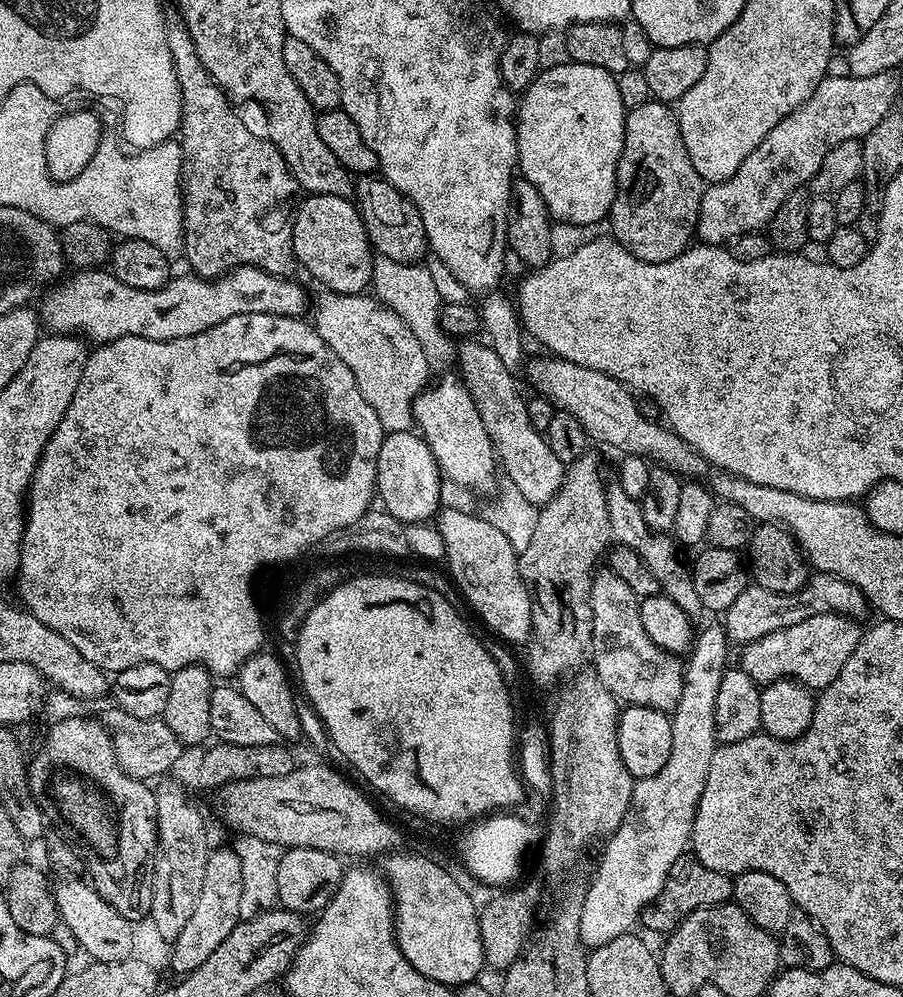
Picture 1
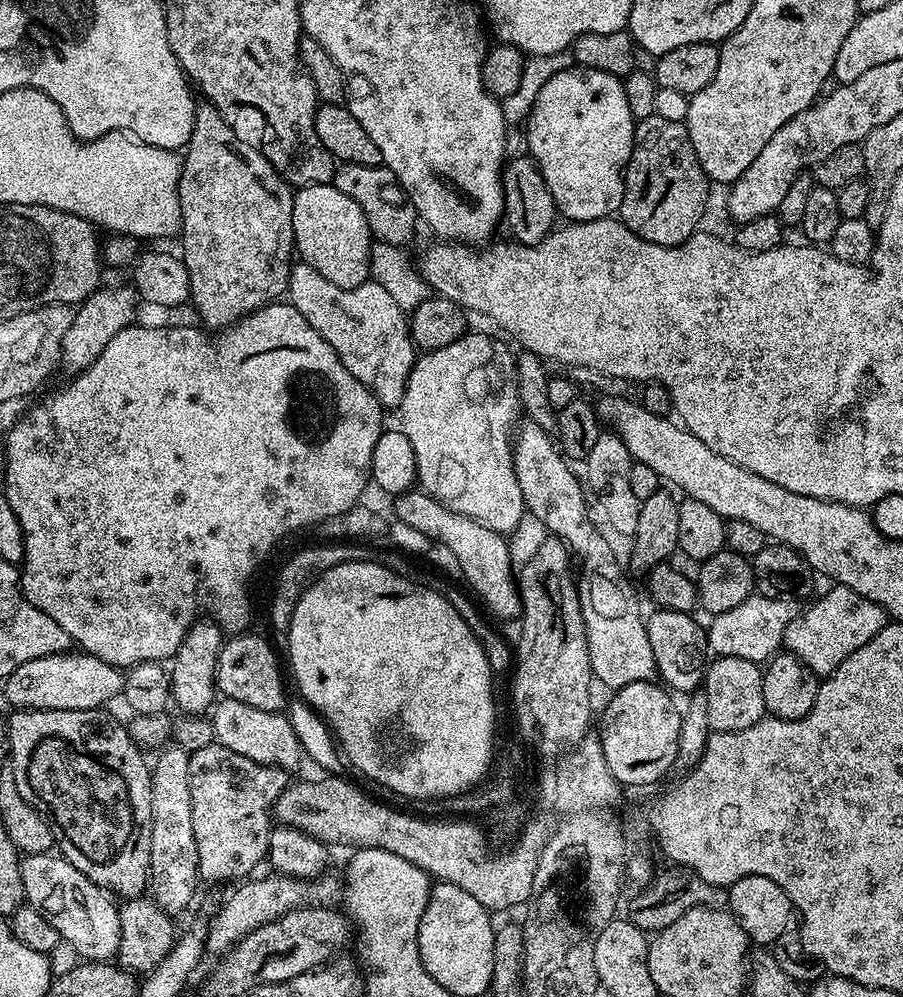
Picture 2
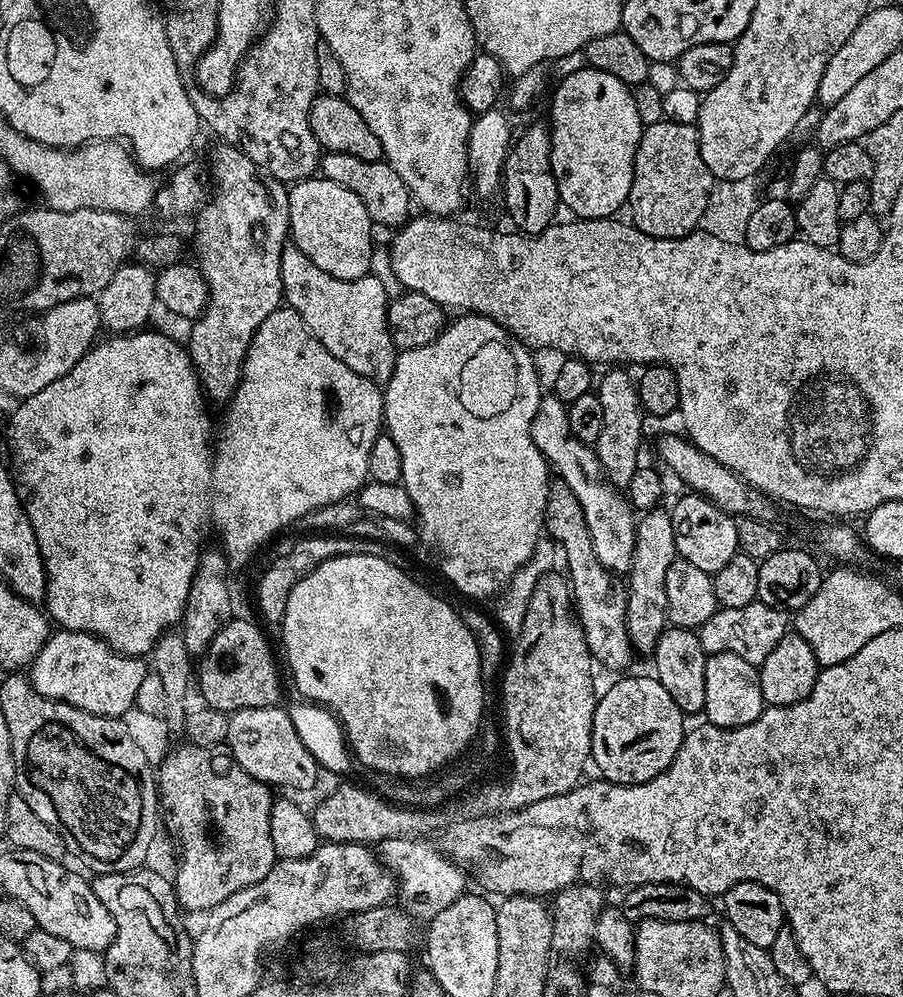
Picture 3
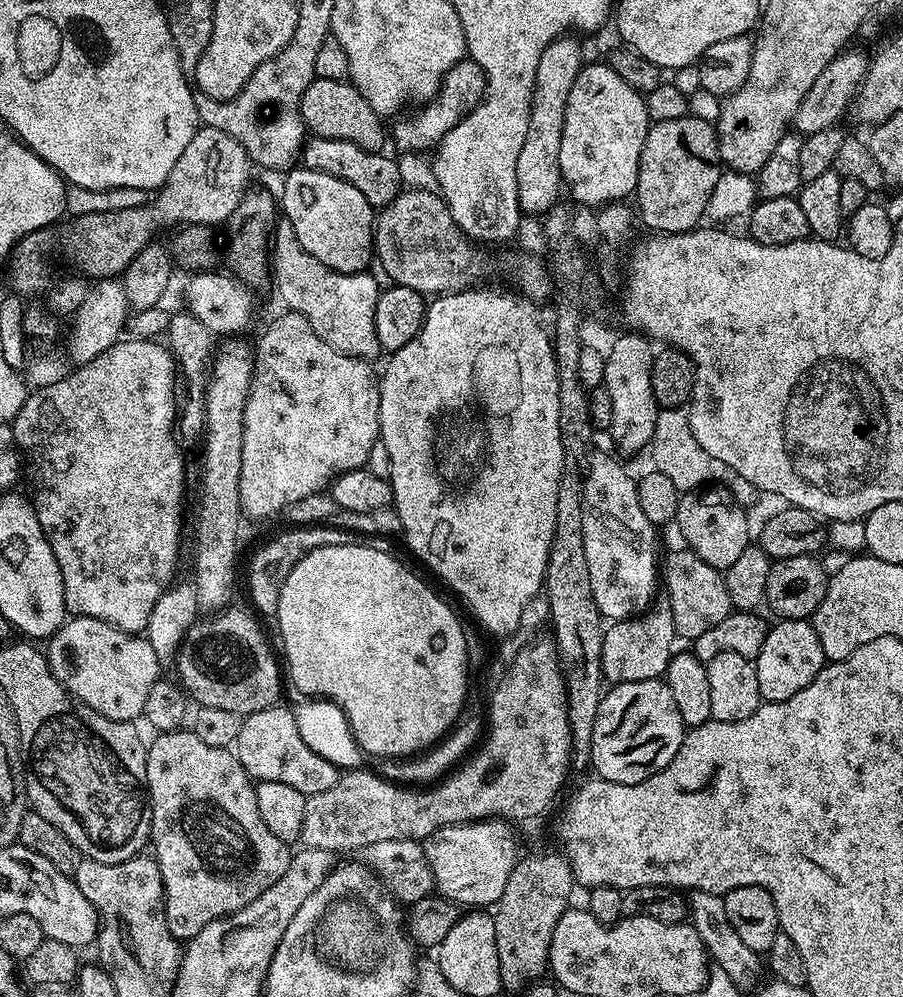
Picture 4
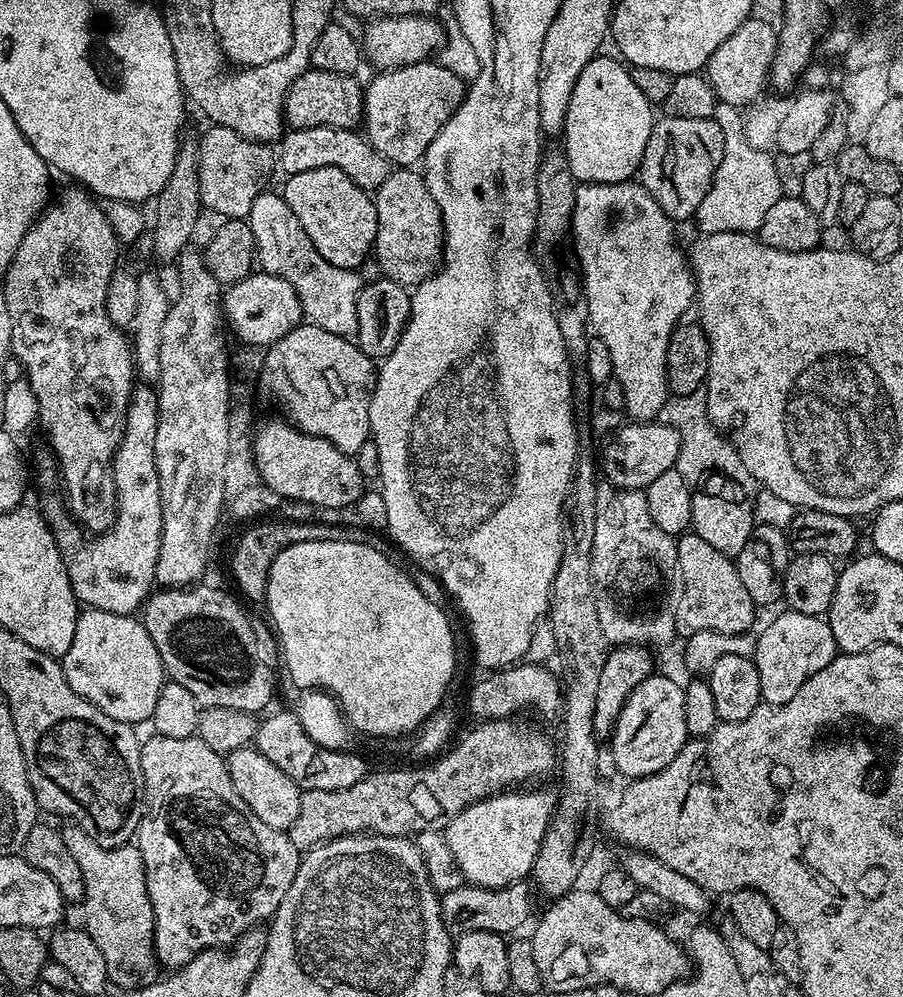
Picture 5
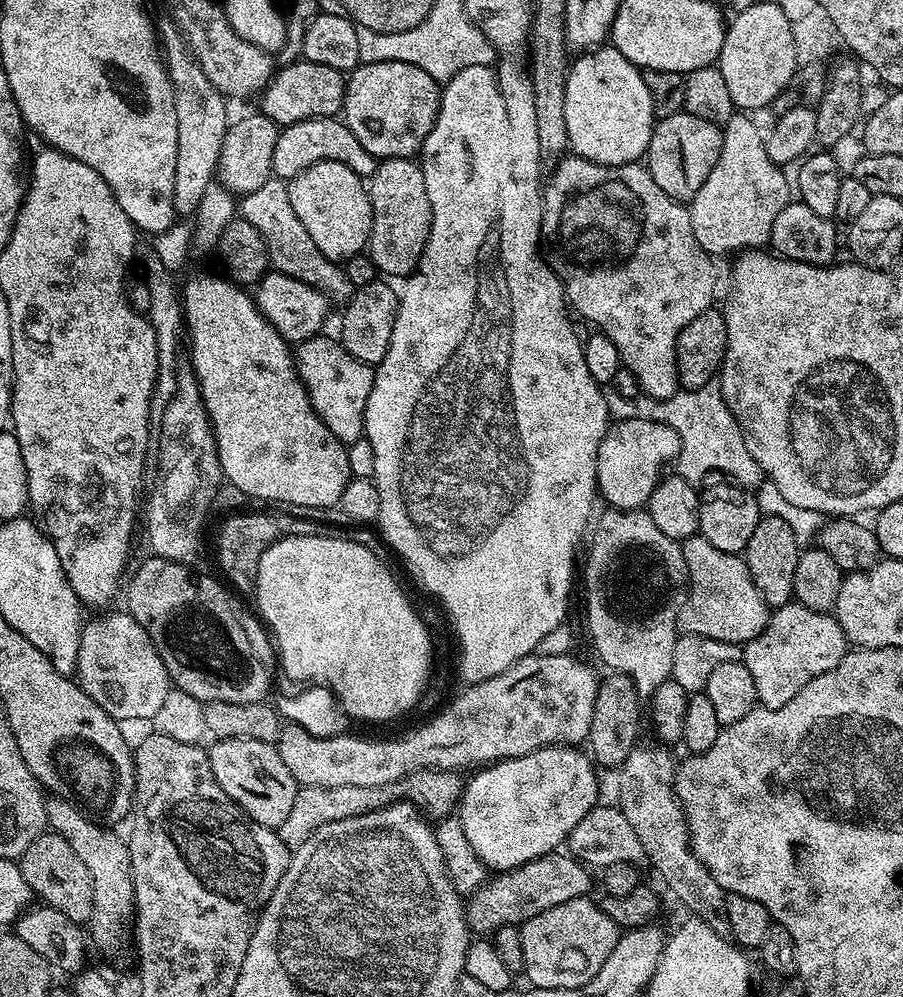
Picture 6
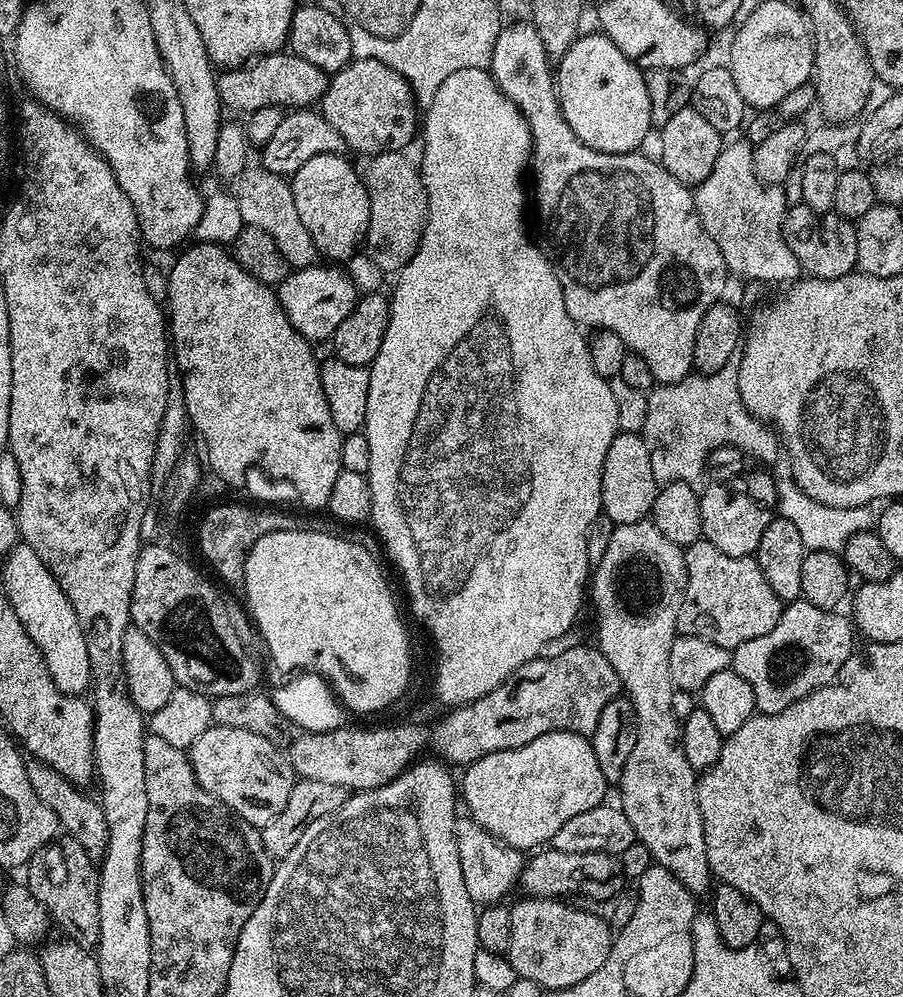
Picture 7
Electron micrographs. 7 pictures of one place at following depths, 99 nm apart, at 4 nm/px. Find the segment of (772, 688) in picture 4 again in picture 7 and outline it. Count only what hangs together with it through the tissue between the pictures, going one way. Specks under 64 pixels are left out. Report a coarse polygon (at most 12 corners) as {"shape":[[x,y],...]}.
{"shape":[[803,598],[734,649],[761,713],[830,683],[849,617]]}

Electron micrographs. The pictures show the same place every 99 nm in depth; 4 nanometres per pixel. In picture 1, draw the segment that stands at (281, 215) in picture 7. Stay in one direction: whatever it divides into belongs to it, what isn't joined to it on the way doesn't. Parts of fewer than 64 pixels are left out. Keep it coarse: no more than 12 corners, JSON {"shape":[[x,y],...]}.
{"shape":[[372,294],[314,296],[316,333],[385,433],[430,384],[410,326]]}

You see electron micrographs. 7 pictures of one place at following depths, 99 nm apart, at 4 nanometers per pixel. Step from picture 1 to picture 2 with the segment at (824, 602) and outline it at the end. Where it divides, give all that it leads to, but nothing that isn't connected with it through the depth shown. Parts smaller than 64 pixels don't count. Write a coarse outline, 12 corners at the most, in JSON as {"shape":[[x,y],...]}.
{"shape":[[754,594],[711,617],[711,655],[763,665],[781,651],[795,600]]}

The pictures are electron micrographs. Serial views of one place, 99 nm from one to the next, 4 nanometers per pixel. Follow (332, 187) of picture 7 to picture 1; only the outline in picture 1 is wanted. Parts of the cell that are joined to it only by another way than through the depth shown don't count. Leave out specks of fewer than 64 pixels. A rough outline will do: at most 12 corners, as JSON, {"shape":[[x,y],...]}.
{"shape":[[309,195],[292,249],[327,291],[361,295],[374,249],[360,209]]}

